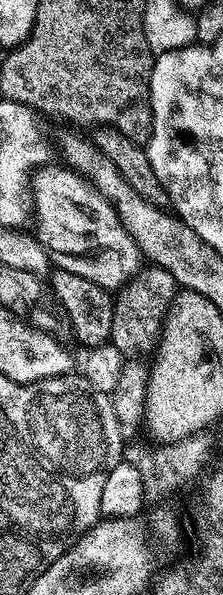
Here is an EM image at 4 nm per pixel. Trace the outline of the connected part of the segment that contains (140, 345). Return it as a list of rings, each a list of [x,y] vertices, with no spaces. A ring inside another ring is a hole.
[[[154,265],[144,266],[139,274],[129,280],[125,286],[120,287],[114,296],[115,312],[109,343],[131,361],[138,360],[135,359],[138,355],[150,356],[159,346],[159,336],[163,333],[167,310],[171,307],[176,294],[177,284],[169,272]]]

